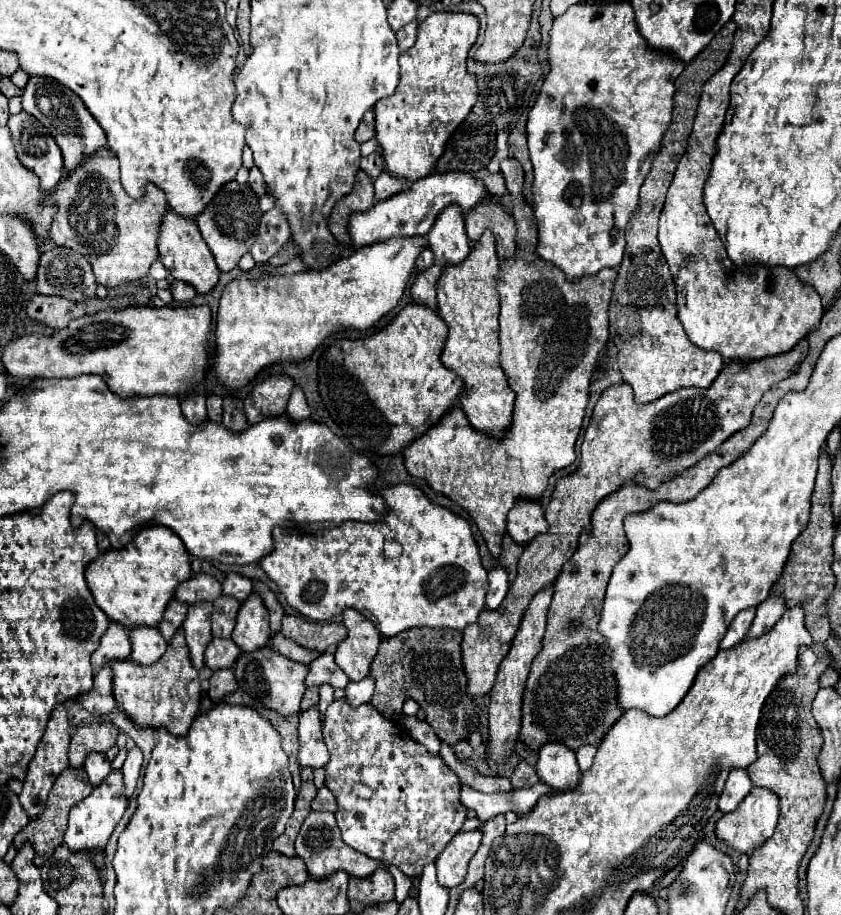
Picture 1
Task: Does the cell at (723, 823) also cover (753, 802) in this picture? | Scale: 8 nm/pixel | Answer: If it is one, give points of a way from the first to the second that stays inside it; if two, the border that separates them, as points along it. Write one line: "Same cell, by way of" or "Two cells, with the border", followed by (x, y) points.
Same cell, by way of (740, 815)

